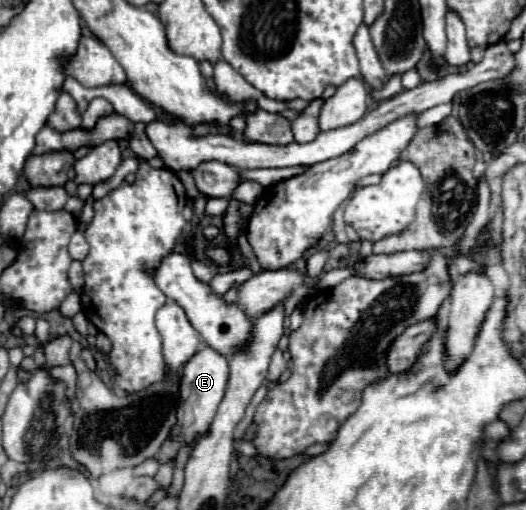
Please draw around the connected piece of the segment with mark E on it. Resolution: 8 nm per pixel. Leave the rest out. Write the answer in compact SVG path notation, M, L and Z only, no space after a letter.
M203 346L201 350L197 350L197 354L183 366L181 406L177 408L177 426L173 426L173 434L165 442L165 446L161 446L157 454L159 462L175 460L177 450L185 442L191 442L197 434L205 434L205 430L209 430L209 424L217 412L217 406L225 396L227 382L229 382L229 358L213 350L211 346Z

